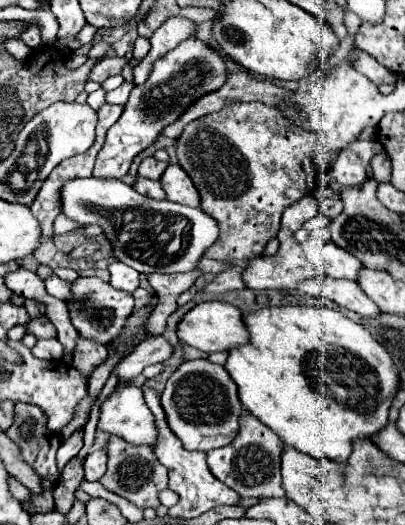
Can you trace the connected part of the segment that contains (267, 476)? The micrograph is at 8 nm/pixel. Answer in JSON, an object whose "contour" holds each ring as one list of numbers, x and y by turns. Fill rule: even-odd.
{"contour":[[248,409,240,415,240,431,236,439,220,449,208,451,208,467,216,479,234,489,240,497,284,497,280,463,284,453,284,443,276,433,272,433,266,425,262,425,256,417,248,413]]}

